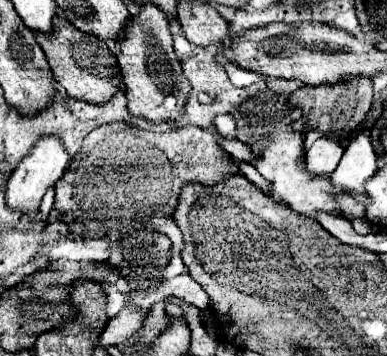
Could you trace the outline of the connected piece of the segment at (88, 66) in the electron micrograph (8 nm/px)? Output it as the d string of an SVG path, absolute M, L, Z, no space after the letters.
M57 16L53 22L57 22L59 26L55 26L53 34L37 34L37 42L41 44L49 66L53 70L55 80L67 90L67 94L71 98L95 104L95 106L103 106L105 102L109 102L109 98L113 98L113 94L117 94L117 90L125 88L125 82L121 78L121 70L117 66L117 62L105 62L105 42L97 40L93 34L85 34L81 30L77 30L71 22L67 22L63 16Z

